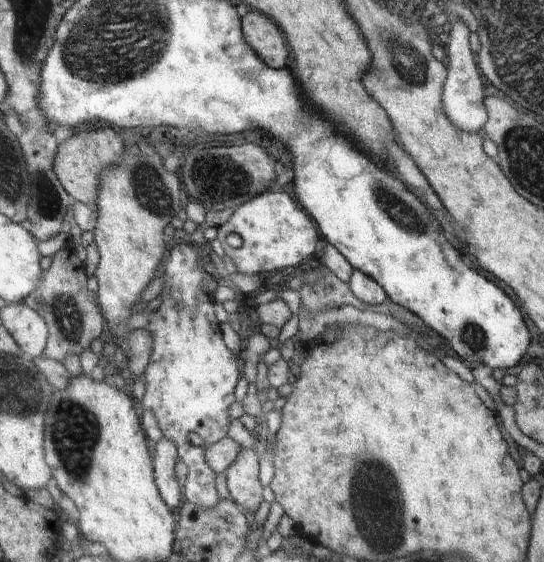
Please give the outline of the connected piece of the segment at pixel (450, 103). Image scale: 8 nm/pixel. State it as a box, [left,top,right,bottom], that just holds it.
[443,17,488,133]

